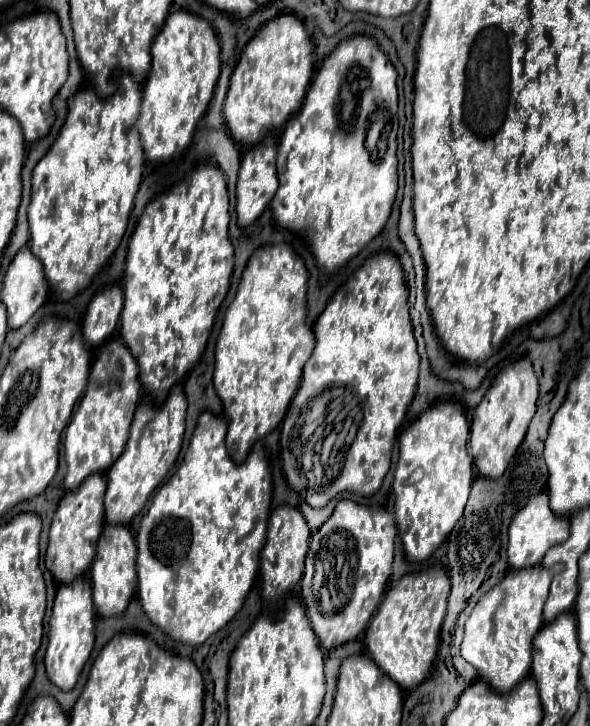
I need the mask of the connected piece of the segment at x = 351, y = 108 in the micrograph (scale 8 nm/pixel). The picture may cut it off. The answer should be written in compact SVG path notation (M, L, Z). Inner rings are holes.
M352 35L338 43L338 47L324 59L312 85L304 97L298 113L290 117L278 145L278 181L280 187L272 199L272 213L276 221L290 229L306 233L312 245L320 271L330 273L344 267L354 255L358 255L372 237L376 237L390 217L390 209L396 199L398 173L396 173L396 131L398 131L398 89L396 69L392 67L380 45L368 35ZM372 117L382 119L386 129L386 151L382 157L372 157L364 147L366 129Z

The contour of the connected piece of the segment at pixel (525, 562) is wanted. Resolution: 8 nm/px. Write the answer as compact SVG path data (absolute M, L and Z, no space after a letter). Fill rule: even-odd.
M542 491L536 497L532 497L528 501L528 505L524 505L524 509L520 509L514 517L512 523L508 527L508 565L512 569L524 569L530 565L540 565L544 553L558 543L564 543L568 539L568 527L570 527L570 519L568 517L556 517L556 513L552 513L552 509L548 507L548 493Z

